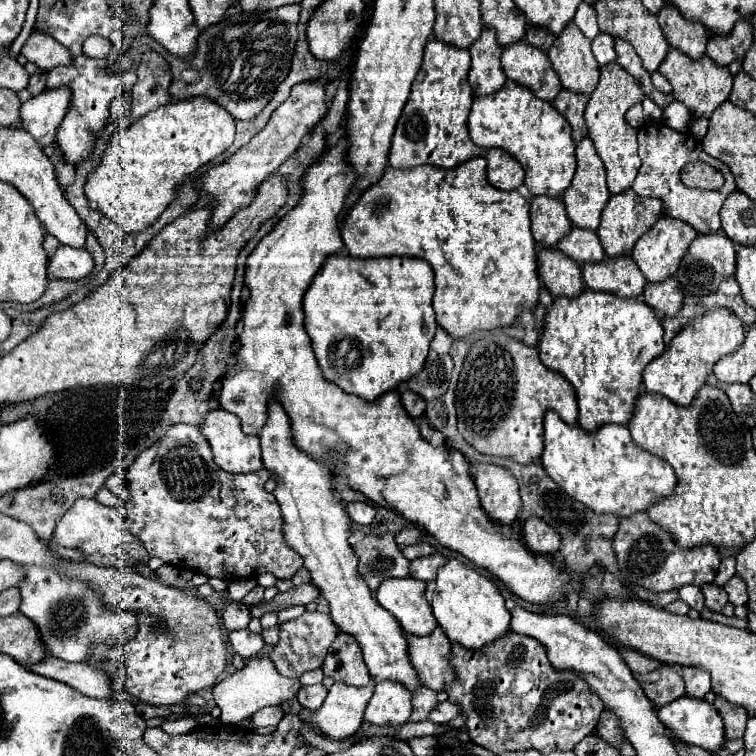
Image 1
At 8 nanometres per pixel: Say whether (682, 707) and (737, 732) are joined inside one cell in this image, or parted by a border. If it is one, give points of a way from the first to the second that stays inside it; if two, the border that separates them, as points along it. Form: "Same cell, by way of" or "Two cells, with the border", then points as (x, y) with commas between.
Two cells, with the border (712, 704), (715, 707), (715, 710), (717, 710), (717, 712), (721, 715), (721, 718), (723, 719), (726, 739)

